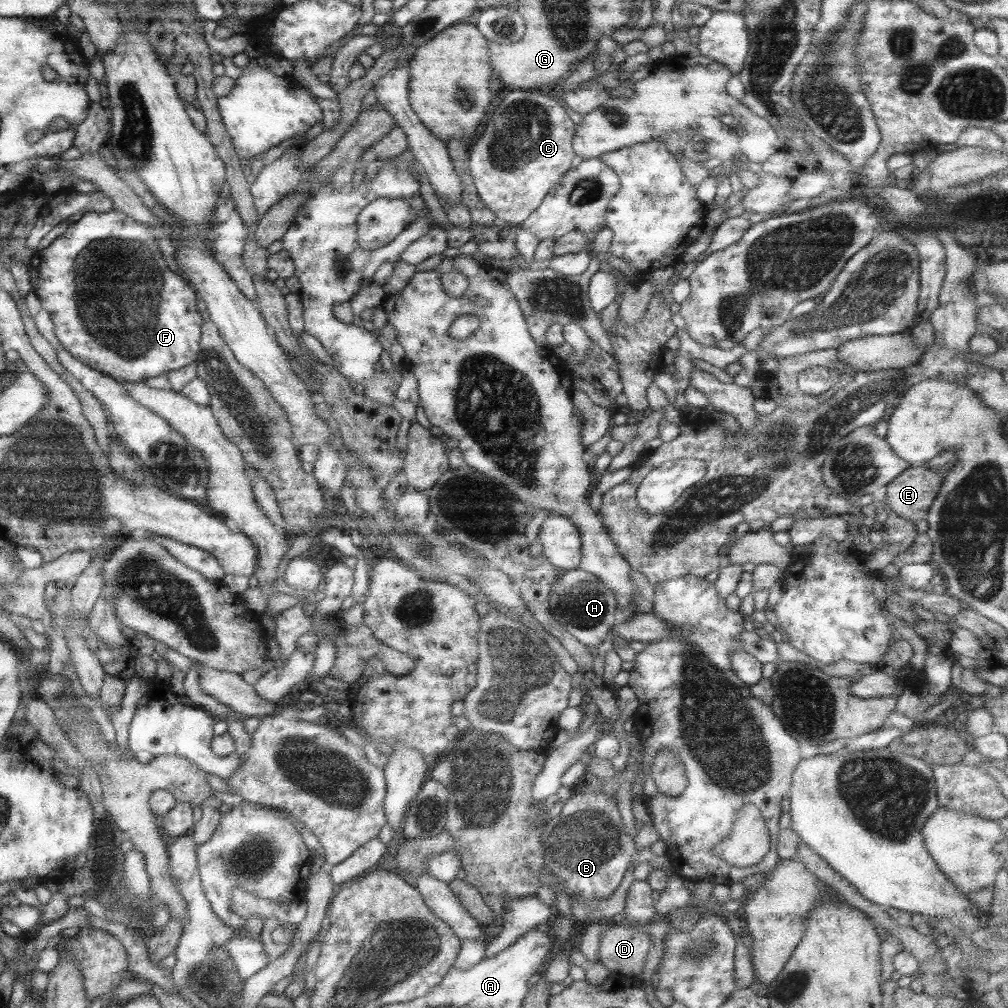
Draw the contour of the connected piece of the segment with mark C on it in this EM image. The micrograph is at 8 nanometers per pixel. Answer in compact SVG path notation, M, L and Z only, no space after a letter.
M538 89L513 90L503 100L495 100L483 122L483 132L475 138L475 144L470 144L470 150L466 150L466 170L481 204L495 215L496 220L519 227L549 189L559 183L563 173L571 168L571 158L576 155L571 146L573 133L574 124L566 109L557 99L539 94Z

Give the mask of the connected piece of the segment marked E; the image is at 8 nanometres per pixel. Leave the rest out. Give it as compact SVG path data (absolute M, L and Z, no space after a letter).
M922 465L907 467L901 474L895 476L890 483L883 487L883 500L891 512L908 521L923 520L927 509L934 502L938 489L941 486L942 476Z

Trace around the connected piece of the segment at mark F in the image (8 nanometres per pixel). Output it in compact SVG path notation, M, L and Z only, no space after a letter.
M115 210L87 212L77 222L71 223L65 232L61 236L57 236L47 248L35 250L33 256L25 265L29 272L32 290L39 298L43 310L49 313L54 336L60 346L73 355L74 359L79 360L81 364L87 365L113 379L121 379L127 382L145 381L146 378L153 378L153 376L163 374L163 372L180 369L186 364L195 362L197 358L202 319L195 304L195 292L182 277L176 276L168 270L156 245L157 240L143 224L134 222L131 217L124 216L121 212Z

